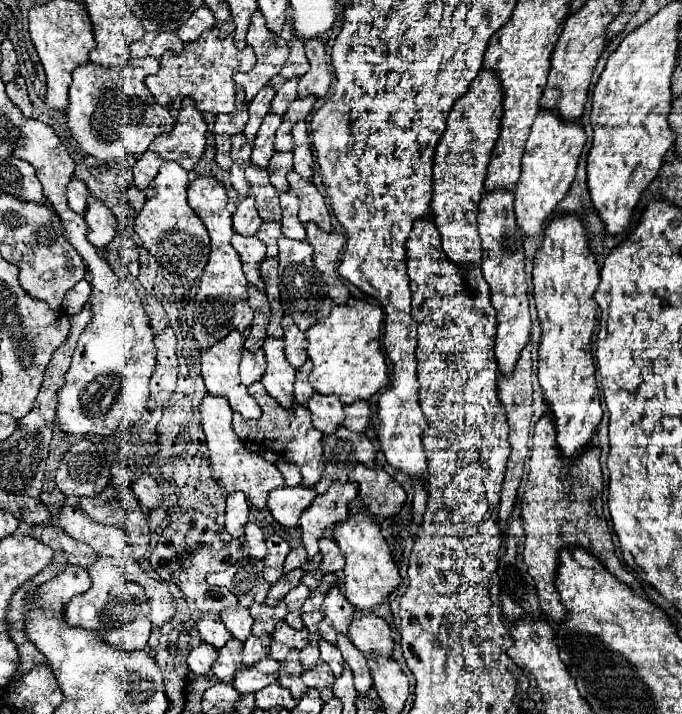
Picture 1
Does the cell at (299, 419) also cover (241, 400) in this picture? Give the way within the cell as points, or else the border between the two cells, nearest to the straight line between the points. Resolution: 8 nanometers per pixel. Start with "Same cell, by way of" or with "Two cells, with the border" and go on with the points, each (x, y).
Two cells, with the border (234, 413), (238, 413), (246, 420), (260, 419), (262, 409), (249, 393), (248, 387)

